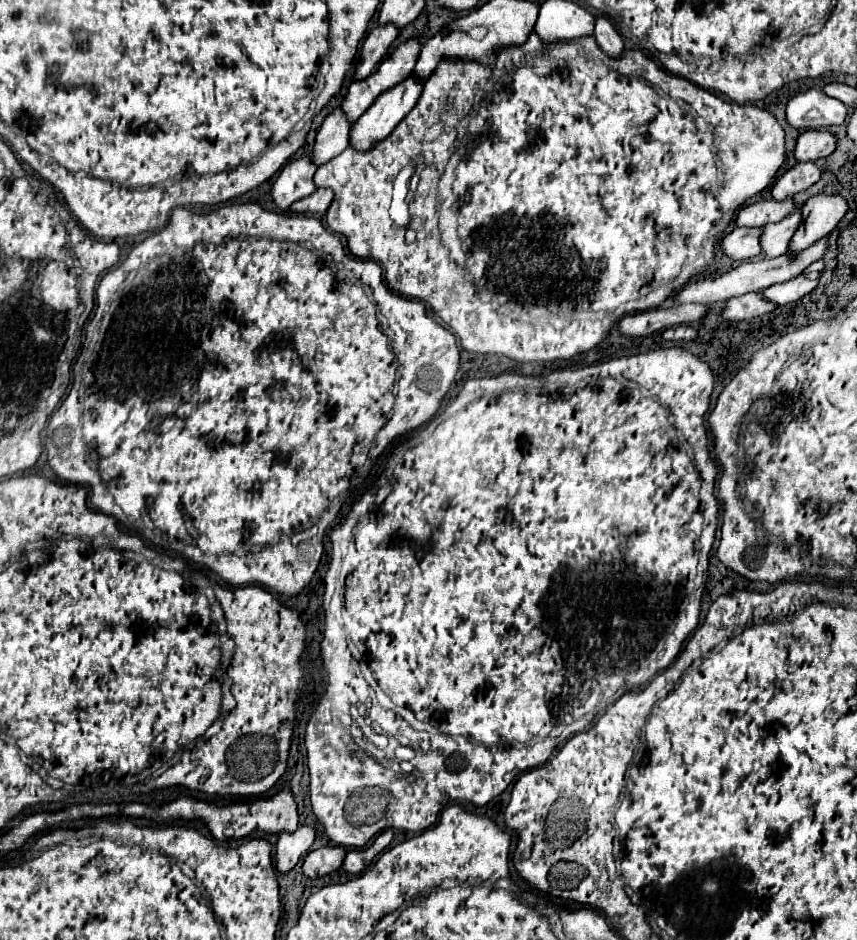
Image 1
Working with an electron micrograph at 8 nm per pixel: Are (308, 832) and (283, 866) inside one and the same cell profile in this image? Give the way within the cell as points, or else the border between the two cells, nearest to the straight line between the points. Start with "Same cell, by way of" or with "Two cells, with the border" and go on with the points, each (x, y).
Same cell, by way of (284, 860)

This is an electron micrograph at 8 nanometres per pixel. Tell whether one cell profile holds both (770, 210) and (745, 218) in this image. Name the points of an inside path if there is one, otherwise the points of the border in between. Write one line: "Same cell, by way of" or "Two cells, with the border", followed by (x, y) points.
Same cell, by way of (750, 214)

